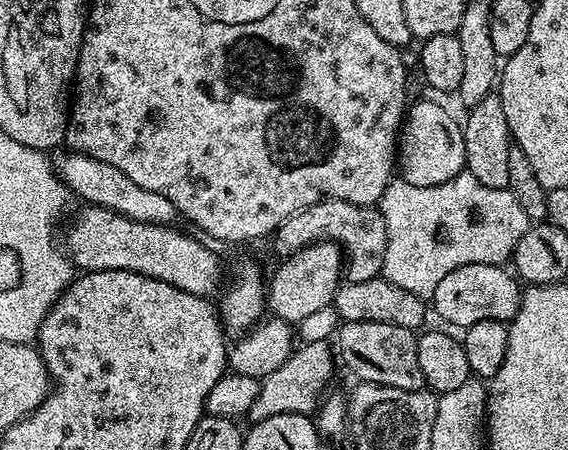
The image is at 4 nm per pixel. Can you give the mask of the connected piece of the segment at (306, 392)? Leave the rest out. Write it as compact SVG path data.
M330 341L303 342L291 351L289 360L285 360L277 372L269 372L269 376L260 381L257 400L253 400L249 415L250 421L256 423L282 414L314 415L328 393L327 385L335 374L335 362L337 366L337 354Z

